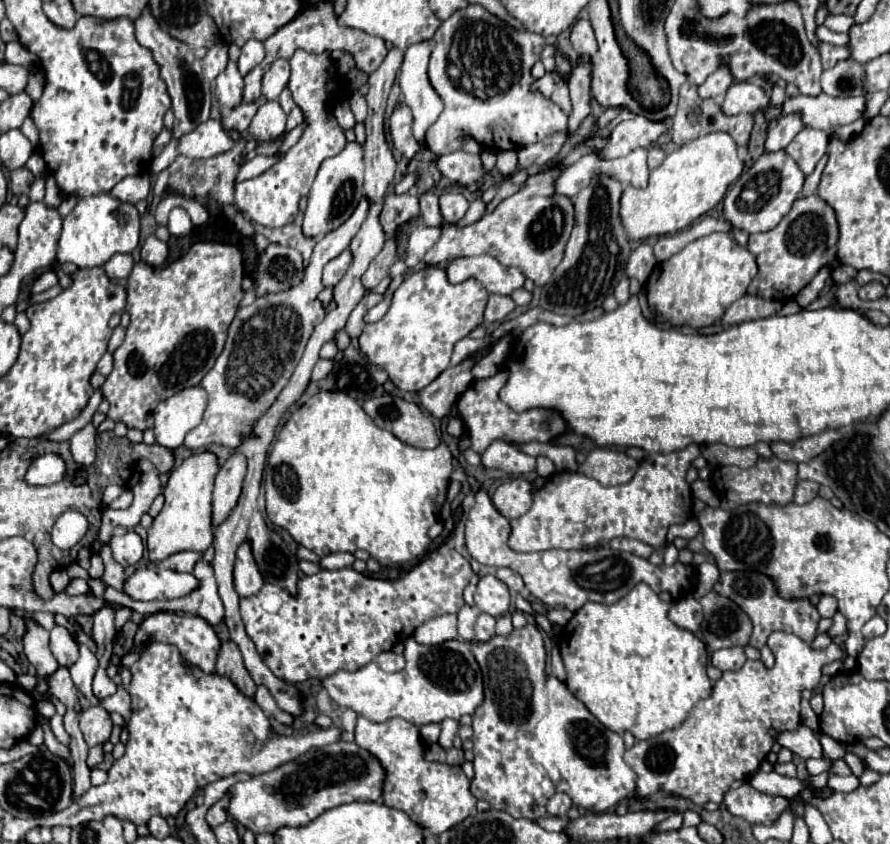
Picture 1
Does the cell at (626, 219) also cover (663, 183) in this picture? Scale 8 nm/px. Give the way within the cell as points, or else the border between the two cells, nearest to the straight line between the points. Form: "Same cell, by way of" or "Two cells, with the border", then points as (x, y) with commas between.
Same cell, by way of (644, 218)

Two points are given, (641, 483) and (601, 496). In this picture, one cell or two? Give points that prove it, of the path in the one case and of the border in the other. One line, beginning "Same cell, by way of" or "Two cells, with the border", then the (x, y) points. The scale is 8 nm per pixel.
Same cell, by way of (633, 489), (629, 500), (603, 499)

